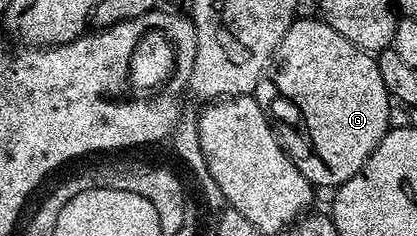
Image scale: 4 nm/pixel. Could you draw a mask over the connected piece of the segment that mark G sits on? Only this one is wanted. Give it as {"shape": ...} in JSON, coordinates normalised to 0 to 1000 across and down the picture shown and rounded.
{"shape":[[[770,72],[707,76],[657,212],[643,288],[643,352],[645,335],[647,369],[631,364],[614,403],[624,462],[635,470],[681,648],[755,797],[808,801],[818,775],[861,737],[902,614],[938,542],[933,462],[940,424],[921,360],[921,326],[911,326],[904,246],[844,191],[835,157],[815,157],[815,140]]]}

